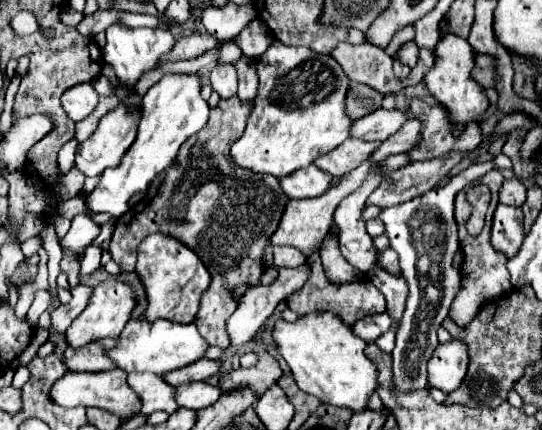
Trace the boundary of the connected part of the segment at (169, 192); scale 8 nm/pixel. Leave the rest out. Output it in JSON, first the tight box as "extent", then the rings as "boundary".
{"extent":[110,98,288,348],"boundary":[[[232,98],[232,100],[222,100],[218,102],[218,106],[210,108],[210,118],[208,124],[188,142],[184,142],[180,146],[178,152],[178,162],[170,168],[166,168],[164,172],[156,174],[156,178],[152,180],[152,184],[148,186],[148,192],[144,196],[142,202],[138,202],[134,208],[130,208],[124,216],[118,218],[116,222],[116,230],[112,234],[110,240],[110,254],[112,260],[124,270],[124,272],[132,272],[134,264],[136,264],[136,248],[138,244],[150,236],[150,234],[166,234],[172,236],[176,240],[180,240],[184,246],[192,248],[200,260],[204,262],[204,266],[210,272],[210,286],[208,290],[202,294],[202,302],[200,302],[200,310],[196,316],[196,324],[200,334],[208,340],[210,346],[218,346],[218,348],[228,348],[228,336],[226,336],[226,320],[228,316],[236,310],[236,302],[232,298],[232,290],[238,284],[258,284],[260,274],[264,272],[264,246],[268,242],[268,238],[274,234],[274,230],[280,224],[284,206],[288,202],[288,196],[284,194],[284,190],[280,188],[278,178],[274,176],[262,176],[262,174],[254,174],[250,170],[238,168],[228,156],[230,156],[230,146],[242,136],[244,128],[246,128],[246,120],[252,114],[254,108],[254,100],[252,104],[244,104],[240,102],[240,98]]]}

